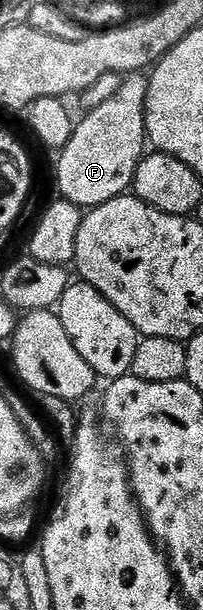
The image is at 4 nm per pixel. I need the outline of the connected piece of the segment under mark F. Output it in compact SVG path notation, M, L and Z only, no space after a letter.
M129 73L125 77L124 82L117 94L110 98L109 101L102 103L96 108L89 109L85 114L84 118L80 121L77 121L77 124L73 127L72 136L70 142L64 147L64 149L59 153L58 166L56 168L56 184L60 187L59 195L63 199L69 200L71 204L76 204L81 208L81 210L91 210L102 206L106 202L110 202L114 198L125 195L131 189L132 183L134 182L134 174L141 161L143 160L146 149L148 146L147 143L147 98L148 98L148 80L141 73Z

